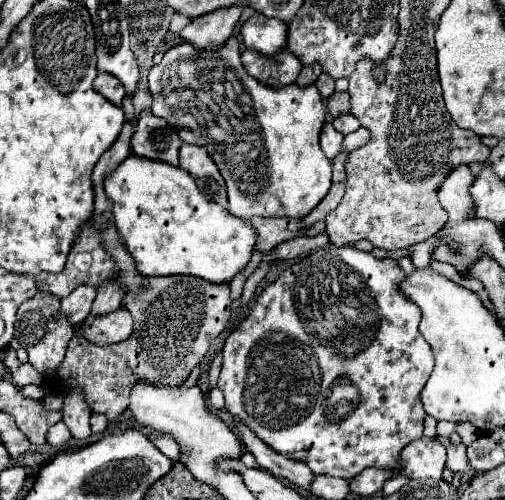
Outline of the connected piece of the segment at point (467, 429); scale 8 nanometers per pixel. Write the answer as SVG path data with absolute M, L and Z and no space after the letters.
M458 423L458 425L456 425L456 433L464 439L464 445L468 445L468 443L472 443L474 439L480 437L478 429L474 429L474 425L468 425L468 423Z

